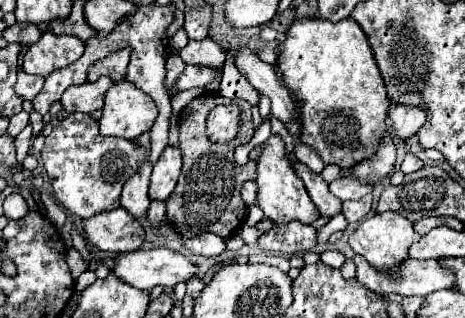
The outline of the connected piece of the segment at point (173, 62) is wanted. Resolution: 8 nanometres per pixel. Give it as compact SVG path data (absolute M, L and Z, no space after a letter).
M178 55L168 57L168 61L166 61L166 79L164 79L164 87L168 89L168 97L174 97L178 93L178 89L172 89L172 85L176 85L176 77L180 77L184 67L186 67L186 63Z

